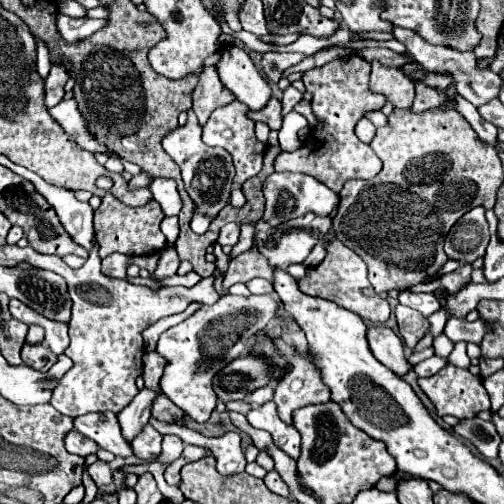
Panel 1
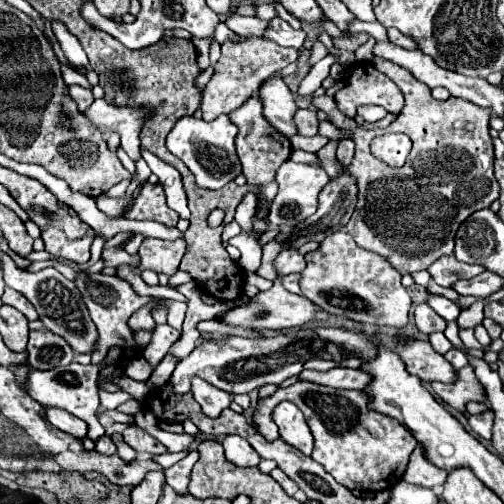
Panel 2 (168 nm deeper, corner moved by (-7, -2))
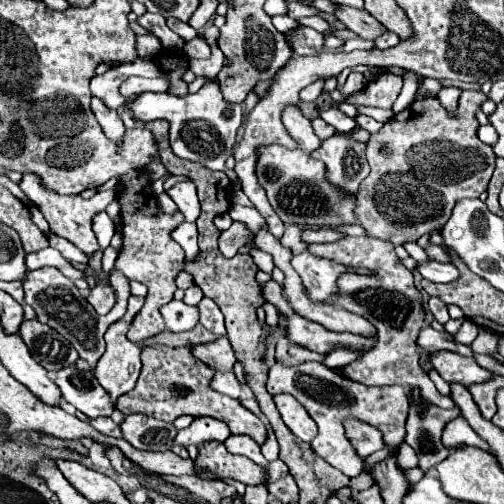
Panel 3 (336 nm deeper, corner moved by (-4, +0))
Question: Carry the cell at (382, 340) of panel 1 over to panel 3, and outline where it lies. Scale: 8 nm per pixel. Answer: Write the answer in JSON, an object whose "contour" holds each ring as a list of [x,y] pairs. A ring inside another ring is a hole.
{"contour":[[[440,351],[430,357],[430,365],[448,381],[460,381],[462,385],[484,383],[494,377],[492,371],[480,367],[474,357],[462,357],[452,351]]]}

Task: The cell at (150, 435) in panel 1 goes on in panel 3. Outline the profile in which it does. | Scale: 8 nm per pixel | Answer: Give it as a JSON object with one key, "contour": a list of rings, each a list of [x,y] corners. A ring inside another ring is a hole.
{"contour":[[[200,417],[200,419],[194,419],[194,423],[190,427],[178,431],[176,443],[200,447],[210,441],[224,443],[230,435],[232,433],[230,433],[228,425],[224,425],[224,421],[218,421],[214,417]]]}

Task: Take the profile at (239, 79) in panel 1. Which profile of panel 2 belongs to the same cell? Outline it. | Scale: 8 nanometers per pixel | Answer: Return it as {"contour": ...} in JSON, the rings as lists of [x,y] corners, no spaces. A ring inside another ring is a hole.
{"contour":[[[279,75],[269,77],[257,89],[257,97],[263,105],[263,117],[285,137],[295,135],[295,123],[291,123],[293,111],[297,111],[295,97]]]}

